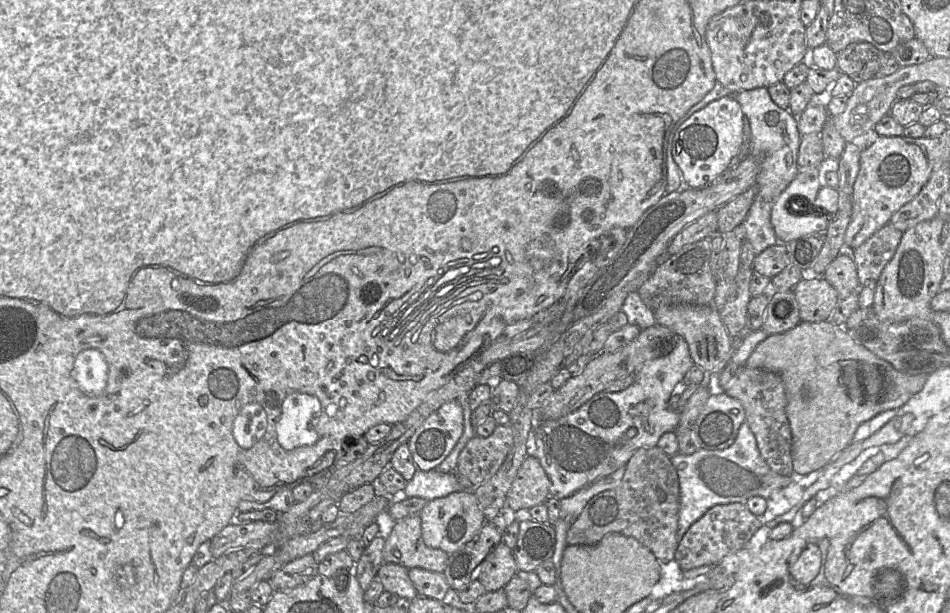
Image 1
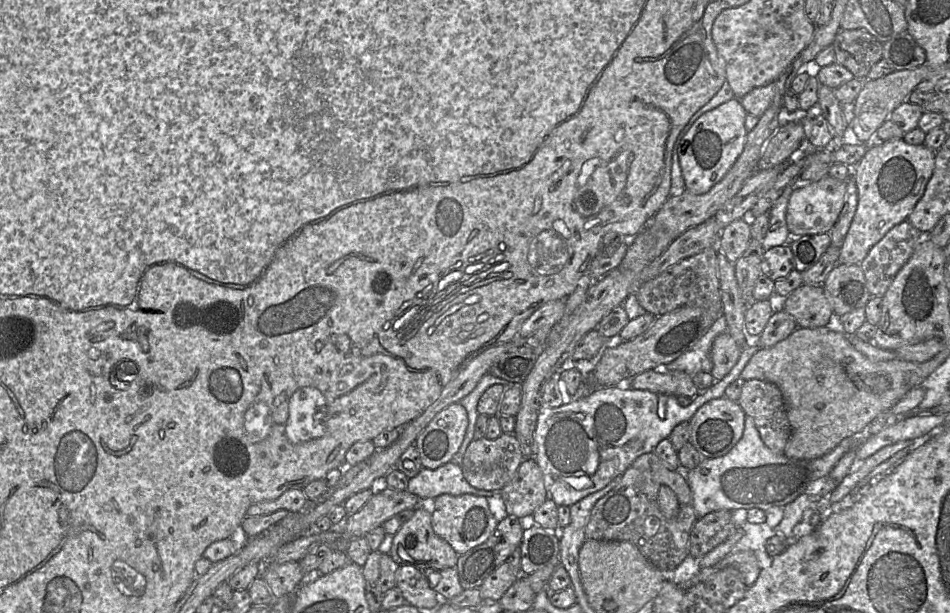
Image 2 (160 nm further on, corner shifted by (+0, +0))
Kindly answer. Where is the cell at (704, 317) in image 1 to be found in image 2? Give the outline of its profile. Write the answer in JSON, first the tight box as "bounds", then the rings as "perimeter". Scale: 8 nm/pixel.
{"bounds":[711,332,742,381],"perimeter":[[[724,332],[715,337],[711,347],[712,370],[715,381],[723,379],[737,363],[742,348],[734,338]]]}

